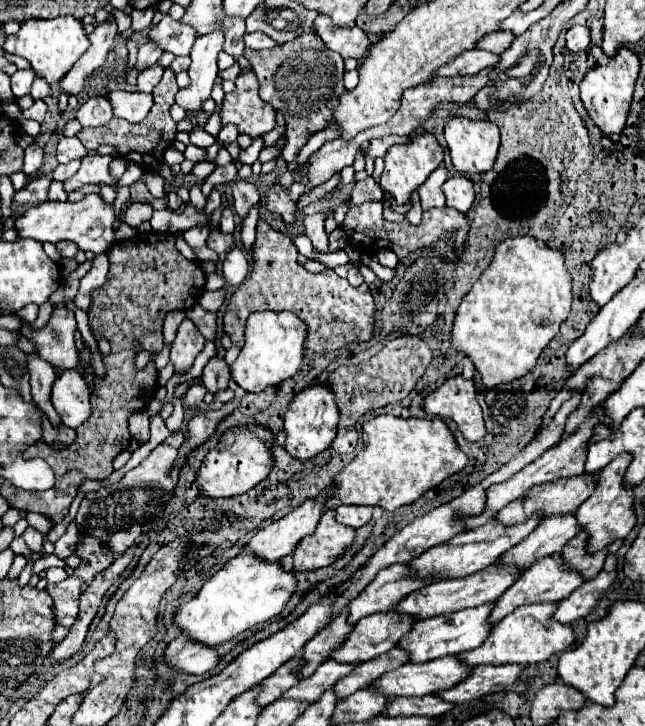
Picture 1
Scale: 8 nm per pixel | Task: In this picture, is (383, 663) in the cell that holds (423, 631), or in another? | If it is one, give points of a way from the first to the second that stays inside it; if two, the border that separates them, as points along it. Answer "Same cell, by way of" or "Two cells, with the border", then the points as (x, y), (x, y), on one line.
Two cells, with the border (398, 646), (401, 646), (402, 650), (409, 652), (410, 662)

